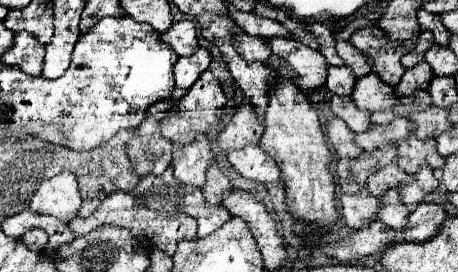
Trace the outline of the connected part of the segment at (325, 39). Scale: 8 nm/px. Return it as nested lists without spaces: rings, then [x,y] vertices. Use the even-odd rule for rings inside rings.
[[[313,23],[313,25],[309,25],[309,33],[313,33],[317,37],[317,43],[321,47],[319,51],[325,55],[329,65],[335,65],[335,67],[345,65],[343,59],[335,51],[335,39],[333,39],[333,33],[329,31],[329,27],[325,27],[323,23]]]

